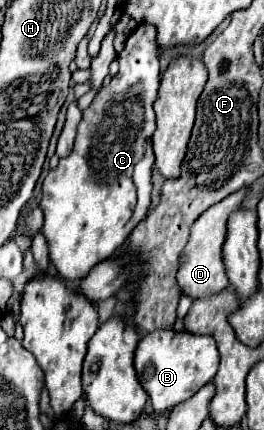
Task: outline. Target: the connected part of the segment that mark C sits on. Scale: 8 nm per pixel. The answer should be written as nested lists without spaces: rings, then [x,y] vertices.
[[[140,23],[126,41],[124,51],[118,55],[120,71],[112,77],[108,87],[102,87],[92,105],[82,111],[82,121],[78,125],[76,143],[68,157],[60,159],[58,167],[52,169],[42,185],[40,209],[44,211],[42,235],[48,241],[50,261],[56,267],[56,273],[66,283],[84,279],[94,265],[114,257],[132,229],[146,217],[150,207],[152,191],[152,133],[156,129],[152,103],[160,85],[160,65],[158,65],[158,47],[156,47],[156,27],[150,23]]]

